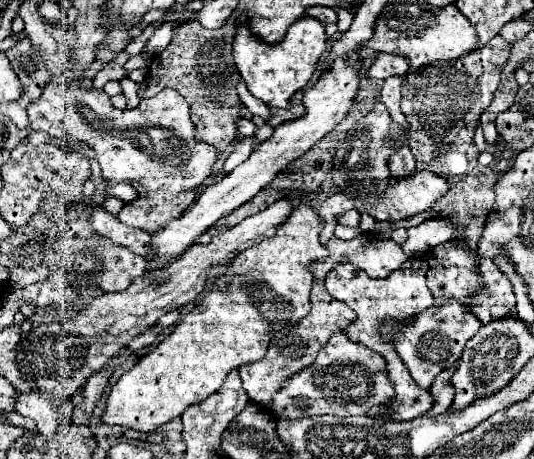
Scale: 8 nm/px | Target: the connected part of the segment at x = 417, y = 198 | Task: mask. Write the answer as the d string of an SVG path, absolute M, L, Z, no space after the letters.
M415 172L405 180L391 180L383 200L377 206L363 206L361 212L369 212L375 220L399 222L411 214L419 214L437 204L449 184L433 172Z

